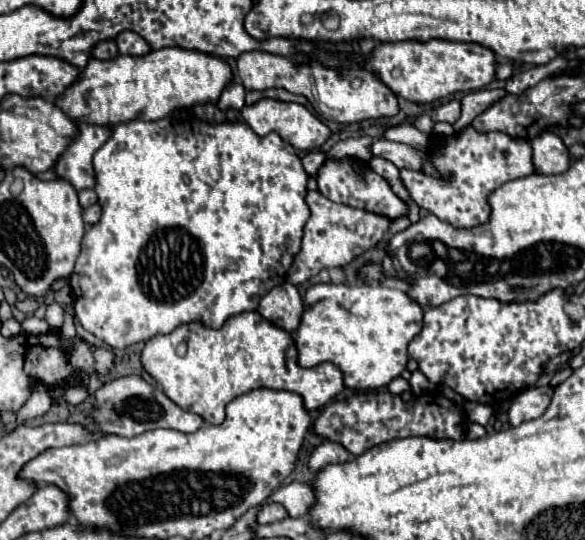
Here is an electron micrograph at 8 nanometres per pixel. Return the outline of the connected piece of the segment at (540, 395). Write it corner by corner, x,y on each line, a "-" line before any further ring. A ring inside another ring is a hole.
536,386
530,390
524,390
522,394
518,394
512,402
512,406
508,408
508,418
512,426
518,426
526,420
534,420
540,418
546,408
550,406
552,400
552,386

